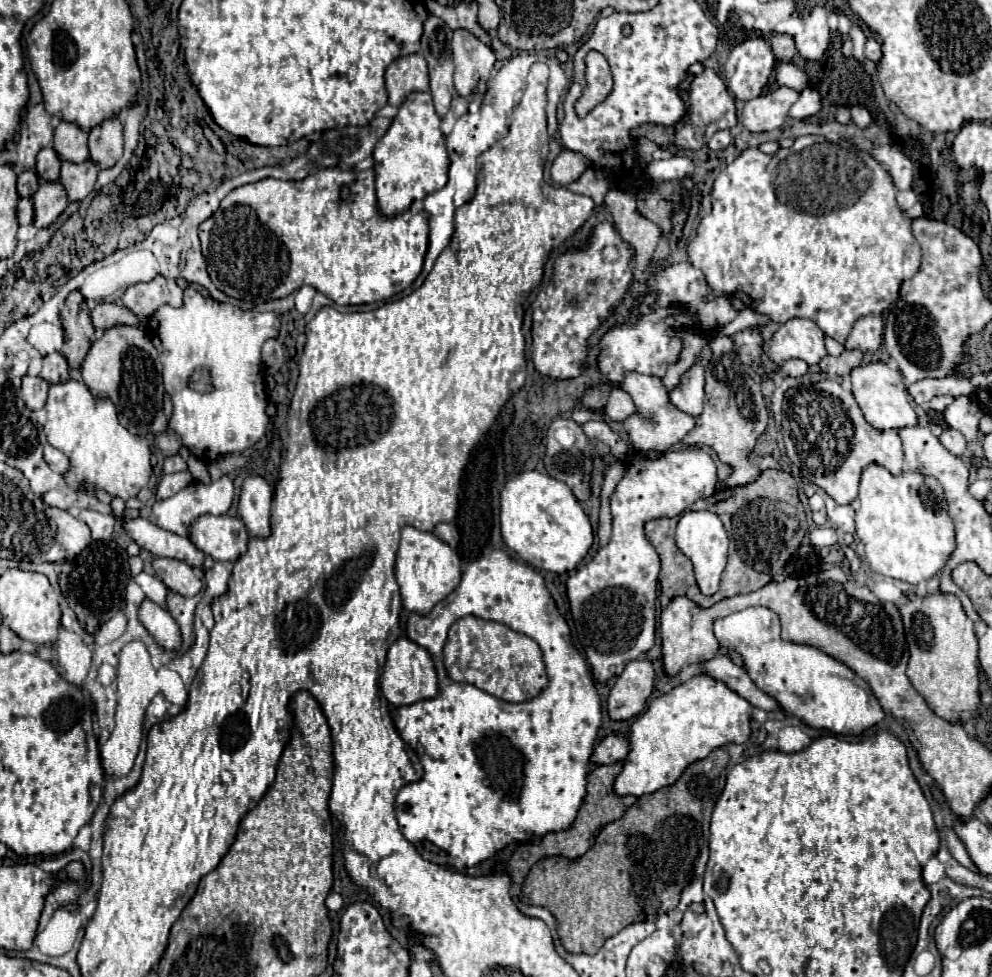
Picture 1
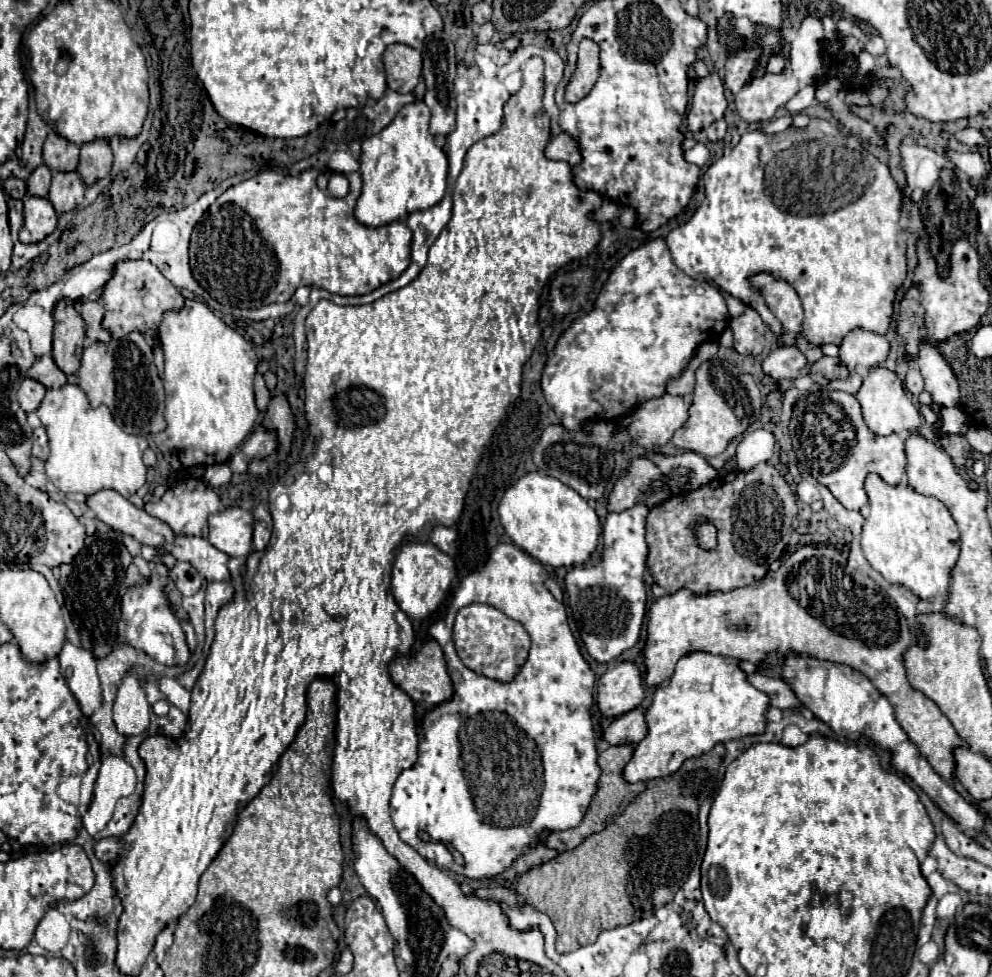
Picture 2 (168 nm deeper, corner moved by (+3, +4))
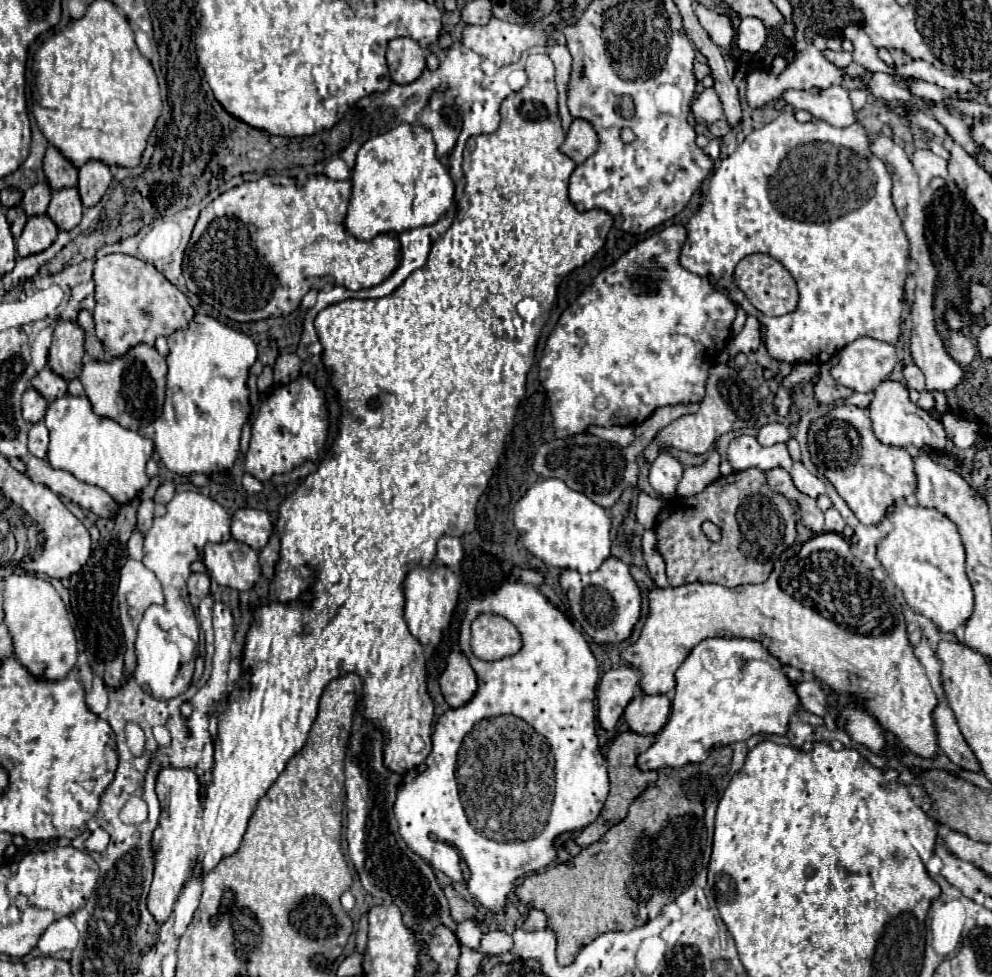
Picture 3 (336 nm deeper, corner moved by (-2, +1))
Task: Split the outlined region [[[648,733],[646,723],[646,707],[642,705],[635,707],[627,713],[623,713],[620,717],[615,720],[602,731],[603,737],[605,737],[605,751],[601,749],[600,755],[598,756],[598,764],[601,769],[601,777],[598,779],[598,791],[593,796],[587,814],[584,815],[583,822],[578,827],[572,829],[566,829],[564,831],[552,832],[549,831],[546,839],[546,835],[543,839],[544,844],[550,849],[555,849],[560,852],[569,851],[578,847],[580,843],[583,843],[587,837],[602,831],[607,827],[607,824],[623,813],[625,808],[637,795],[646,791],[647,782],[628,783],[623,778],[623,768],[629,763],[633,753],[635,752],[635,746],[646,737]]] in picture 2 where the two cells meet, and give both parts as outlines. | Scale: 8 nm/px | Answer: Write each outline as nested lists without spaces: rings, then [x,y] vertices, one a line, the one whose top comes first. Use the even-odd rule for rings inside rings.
[[[635,707],[623,713],[602,731],[605,745],[632,744],[636,746],[648,733],[646,723],[646,707]]]
[[[632,744],[624,745],[605,745],[600,751],[598,756],[598,764],[601,769],[601,777],[598,779],[598,791],[593,796],[587,814],[584,815],[583,822],[581,822],[578,827],[573,827],[572,829],[566,829],[564,831],[552,832],[549,831],[546,839],[546,835],[543,839],[544,844],[547,845],[550,849],[555,849],[560,852],[569,851],[578,847],[580,843],[583,843],[587,837],[602,831],[607,827],[607,824],[623,813],[625,808],[637,795],[646,791],[647,782],[637,782],[637,783],[628,783],[623,778],[623,768],[629,763],[633,753],[635,752],[635,746]]]

